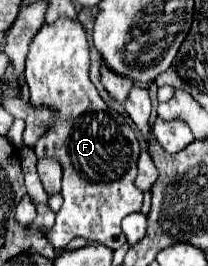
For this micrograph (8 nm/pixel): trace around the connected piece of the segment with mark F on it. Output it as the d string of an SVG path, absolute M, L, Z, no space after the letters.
M62 16L52 24L44 24L40 32L36 32L36 36L32 38L24 70L30 98L34 106L50 106L56 112L54 126L48 130L46 136L38 140L34 152L38 158L44 156L58 158L64 168L62 192L60 192L64 204L56 214L56 224L44 234L48 236L54 250L66 248L66 244L76 236L82 236L94 244L104 244L110 250L116 250L126 242L120 222L124 220L126 212L138 212L142 206L142 190L134 186L136 162L140 154L138 138L132 130L132 124L122 114L110 110L108 104L100 98L98 90L88 78L88 68L90 68L90 58L88 58L86 30L78 20L68 20Z

